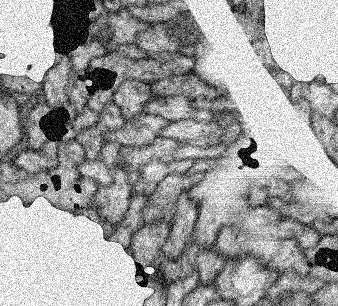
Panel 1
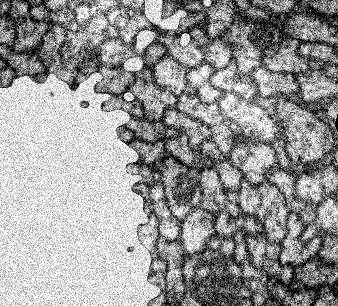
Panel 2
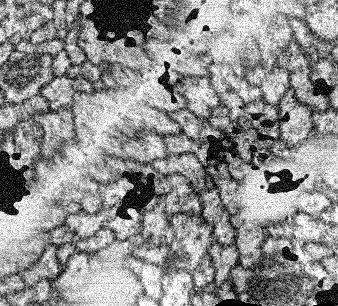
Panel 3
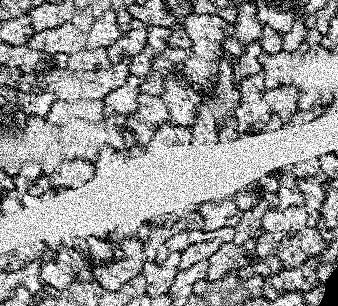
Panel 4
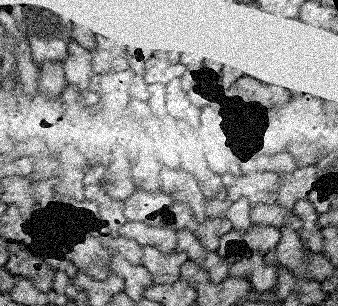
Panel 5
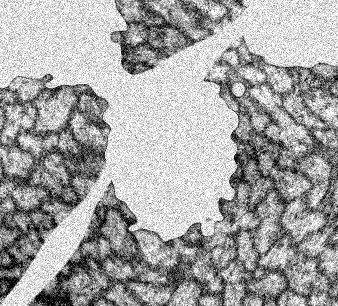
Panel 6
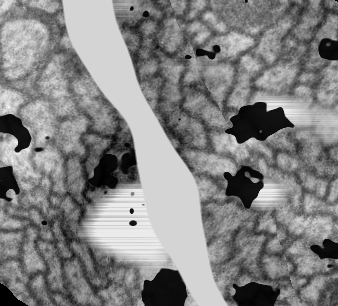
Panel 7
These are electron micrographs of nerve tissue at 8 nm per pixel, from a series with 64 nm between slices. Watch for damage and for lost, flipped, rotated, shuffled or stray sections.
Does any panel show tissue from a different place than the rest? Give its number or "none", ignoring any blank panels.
none

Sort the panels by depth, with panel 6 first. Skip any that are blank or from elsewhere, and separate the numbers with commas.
6, 3, 1, 5, 4, 7, 2

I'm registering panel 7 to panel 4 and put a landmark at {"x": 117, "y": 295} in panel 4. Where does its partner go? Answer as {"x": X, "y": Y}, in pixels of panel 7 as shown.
{"x": 67, "y": 90}

